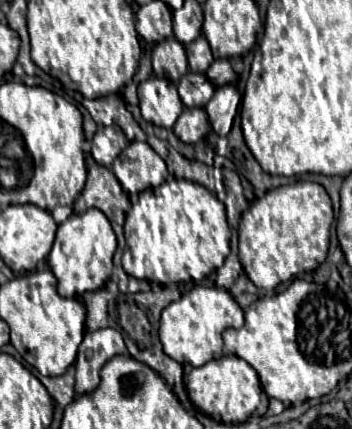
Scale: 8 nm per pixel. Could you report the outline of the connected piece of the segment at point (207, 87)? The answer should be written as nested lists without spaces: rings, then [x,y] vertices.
[[[191,71],[179,79],[177,89],[185,107],[205,107],[215,91],[215,87],[209,83],[209,79],[205,79],[203,73],[197,75]]]

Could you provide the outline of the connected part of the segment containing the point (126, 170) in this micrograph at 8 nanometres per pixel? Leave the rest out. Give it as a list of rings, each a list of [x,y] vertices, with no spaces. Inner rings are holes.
[[[133,141],[113,161],[113,173],[127,195],[154,189],[166,181],[165,161],[147,145]]]

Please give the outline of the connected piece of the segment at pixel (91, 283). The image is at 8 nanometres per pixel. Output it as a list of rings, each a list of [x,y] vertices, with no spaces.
[[[89,209],[81,215],[71,215],[65,223],[61,223],[57,229],[55,249],[51,249],[49,255],[49,267],[53,269],[59,281],[59,295],[73,297],[85,291],[101,289],[111,277],[115,249],[117,249],[117,239],[111,229],[111,223],[97,209]]]

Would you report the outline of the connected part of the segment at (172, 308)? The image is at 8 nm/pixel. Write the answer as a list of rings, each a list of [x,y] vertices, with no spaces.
[[[195,287],[179,301],[173,301],[163,309],[159,337],[163,351],[171,359],[175,359],[177,363],[191,363],[193,367],[201,367],[223,355],[223,329],[239,329],[243,323],[243,309],[229,295],[229,291],[221,287]]]

